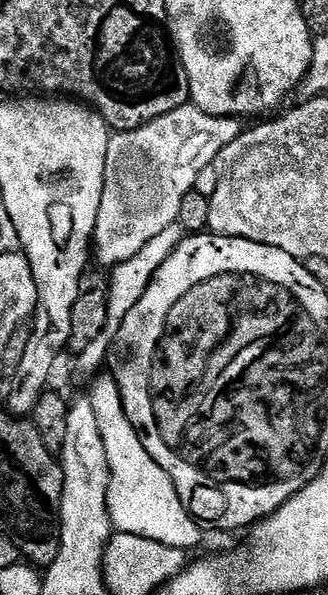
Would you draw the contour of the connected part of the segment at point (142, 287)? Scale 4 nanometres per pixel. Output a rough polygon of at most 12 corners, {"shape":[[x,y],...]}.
{"shape":[[164,228],[113,267],[104,332],[77,355],[80,373],[107,365],[124,316],[136,308],[184,231]]}

